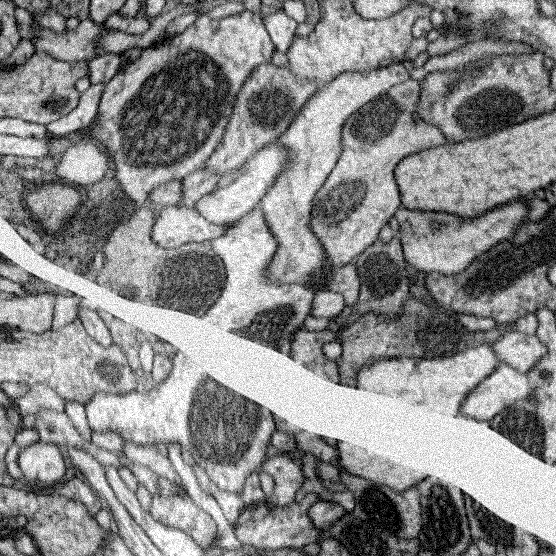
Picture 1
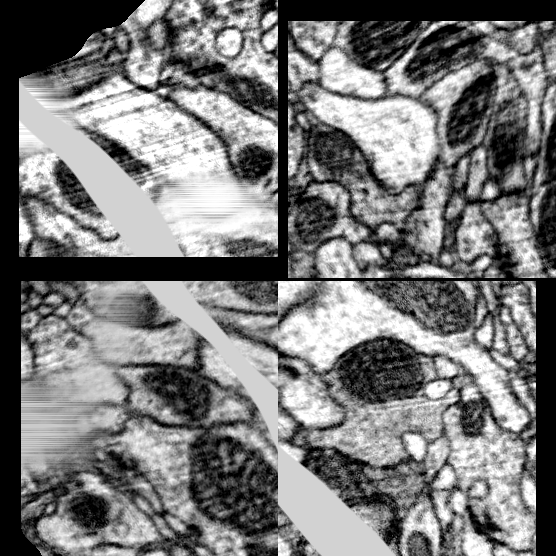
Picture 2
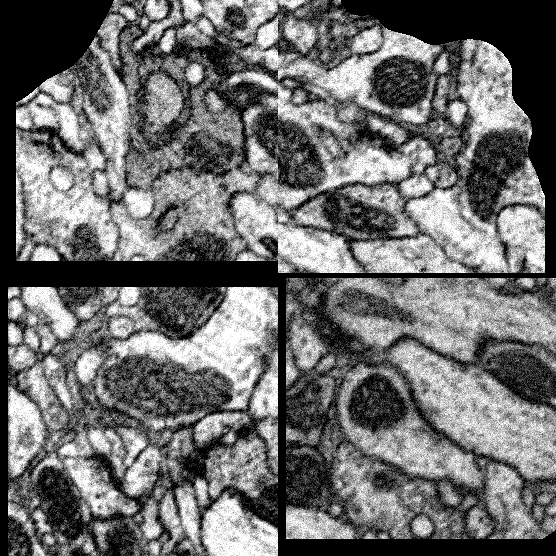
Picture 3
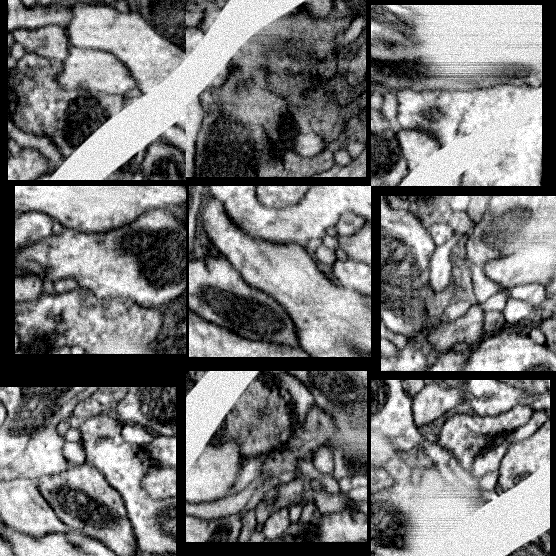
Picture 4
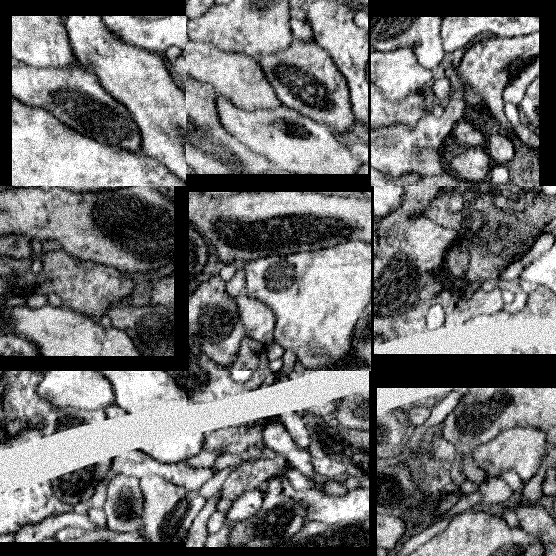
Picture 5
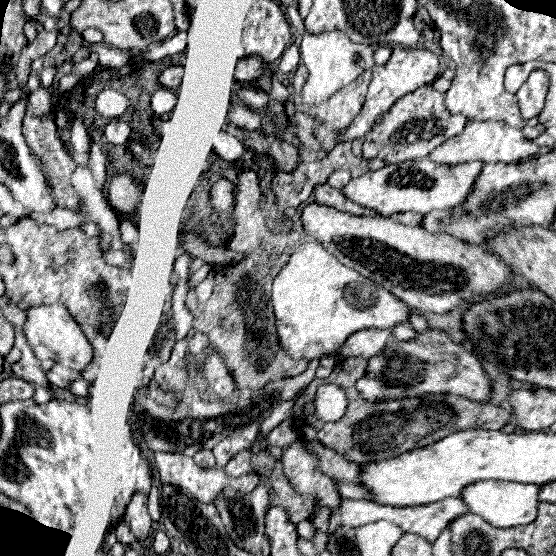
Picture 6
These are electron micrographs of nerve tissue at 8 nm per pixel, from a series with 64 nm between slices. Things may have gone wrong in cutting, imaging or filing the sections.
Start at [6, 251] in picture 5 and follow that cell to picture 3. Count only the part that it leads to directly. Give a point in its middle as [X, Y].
[478, 525]

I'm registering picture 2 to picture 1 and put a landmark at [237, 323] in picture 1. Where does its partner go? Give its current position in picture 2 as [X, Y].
[401, 312]

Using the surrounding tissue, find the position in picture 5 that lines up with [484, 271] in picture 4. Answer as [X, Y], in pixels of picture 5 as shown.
[462, 452]

